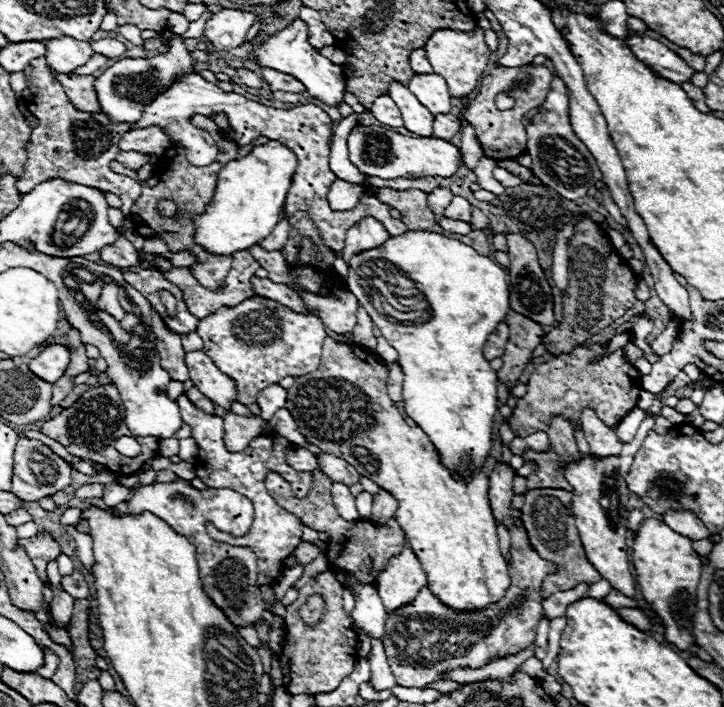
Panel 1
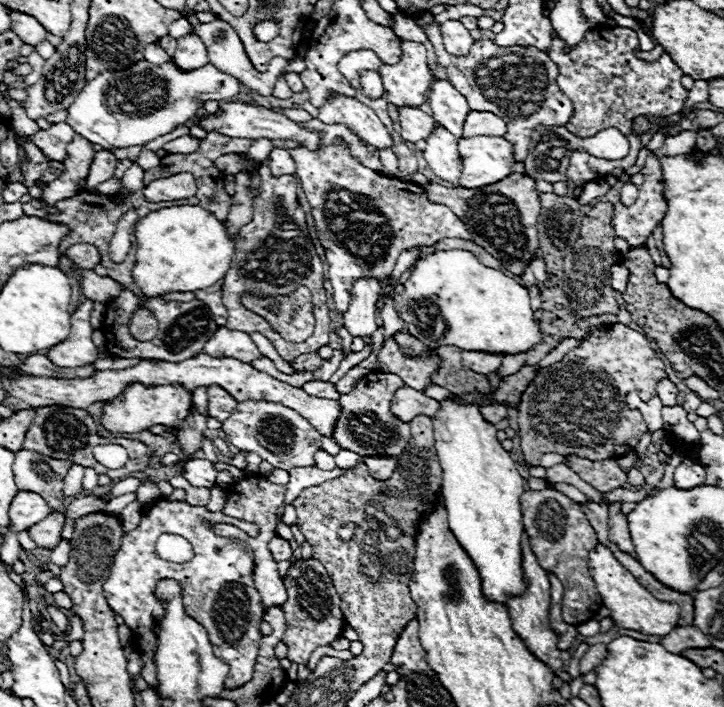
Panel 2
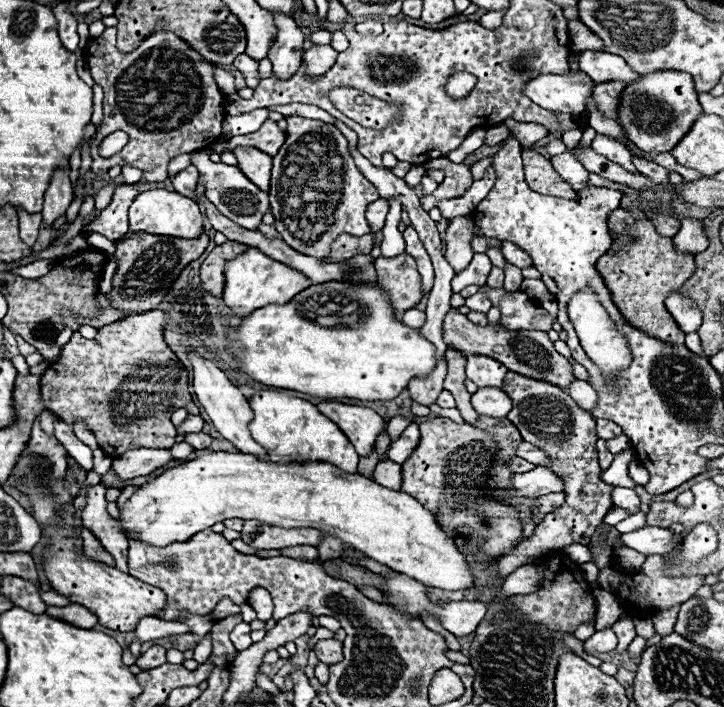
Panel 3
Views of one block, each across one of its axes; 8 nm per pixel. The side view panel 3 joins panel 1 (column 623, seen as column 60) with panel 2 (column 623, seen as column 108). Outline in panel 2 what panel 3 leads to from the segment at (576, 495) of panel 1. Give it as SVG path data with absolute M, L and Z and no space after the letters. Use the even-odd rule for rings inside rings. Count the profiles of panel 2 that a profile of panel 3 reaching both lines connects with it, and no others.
M600 542L590 552L588 568L590 568L590 576L600 592L602 604L610 610L610 616L616 626L626 628L626 630L636 630L640 634L652 634L652 636L666 636L666 632L672 632L672 628L678 626L678 618L680 618L678 604L656 600L646 588L642 588L636 582L636 578Z

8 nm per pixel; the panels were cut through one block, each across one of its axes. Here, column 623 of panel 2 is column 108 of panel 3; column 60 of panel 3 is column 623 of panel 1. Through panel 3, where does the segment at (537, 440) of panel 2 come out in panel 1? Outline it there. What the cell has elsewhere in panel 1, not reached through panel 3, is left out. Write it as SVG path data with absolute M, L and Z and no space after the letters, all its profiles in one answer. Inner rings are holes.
M606 340L604 344L578 346L572 354L562 354L558 358L550 358L544 364L538 364L530 376L526 396L518 400L514 414L508 418L512 432L520 438L526 438L534 432L548 430L554 416L562 416L568 422L576 422L580 428L580 416L584 408L592 408L596 416L604 420L604 424L616 428L622 418L632 408L636 408L642 390L642 380L640 372L626 360L622 348L604 354L608 342L610 340Z

